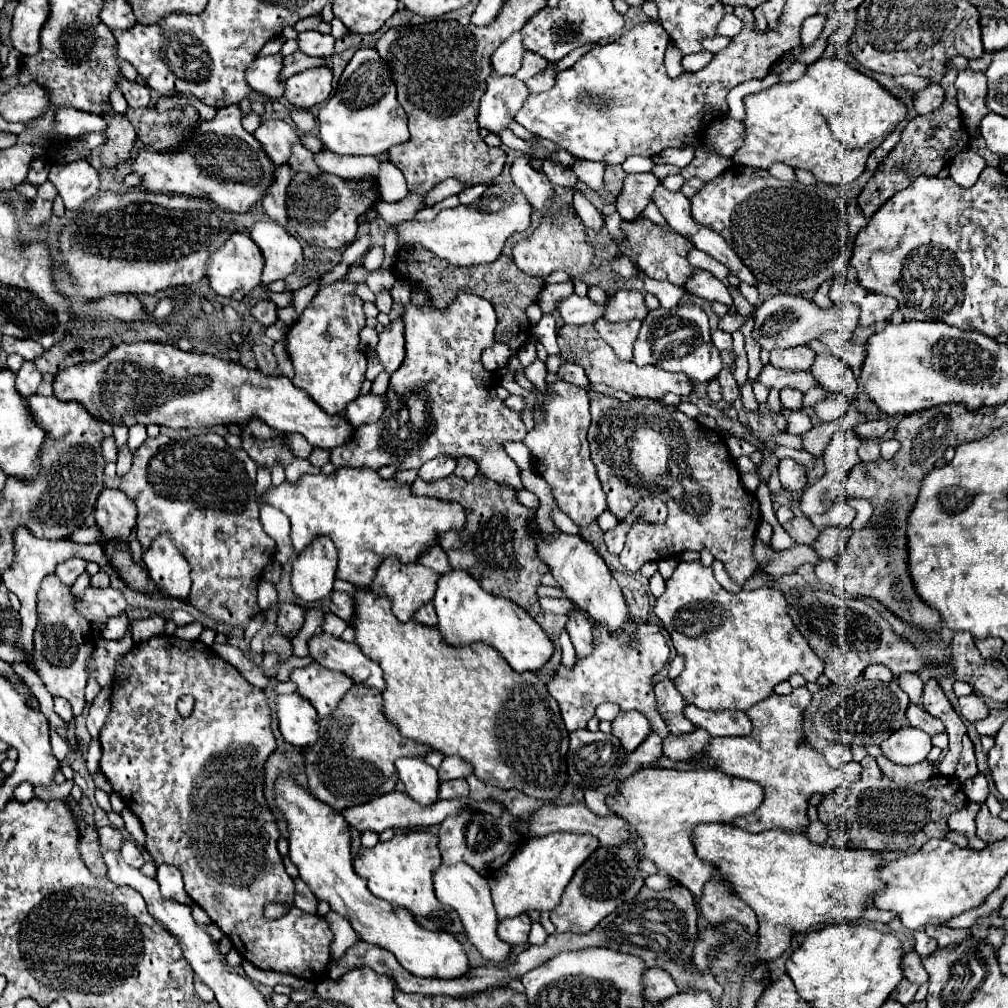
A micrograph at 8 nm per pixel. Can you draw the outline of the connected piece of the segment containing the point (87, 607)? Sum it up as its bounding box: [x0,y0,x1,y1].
[78,587,128,625]

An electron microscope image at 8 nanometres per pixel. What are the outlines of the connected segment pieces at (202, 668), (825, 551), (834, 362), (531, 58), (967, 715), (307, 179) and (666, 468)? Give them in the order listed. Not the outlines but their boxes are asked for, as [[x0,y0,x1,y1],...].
[[100,635,334,983],[813,527,839,559],[810,353,858,397],[516,51,548,81],[958,695,988,723],[288,173,378,249],[588,391,760,583]]

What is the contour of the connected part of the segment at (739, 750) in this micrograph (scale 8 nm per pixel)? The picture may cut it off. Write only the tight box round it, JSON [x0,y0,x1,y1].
[696,687,846,833]

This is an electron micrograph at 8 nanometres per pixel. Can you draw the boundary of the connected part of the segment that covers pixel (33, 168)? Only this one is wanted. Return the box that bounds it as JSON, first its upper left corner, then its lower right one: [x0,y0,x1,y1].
[27,159,48,185]

